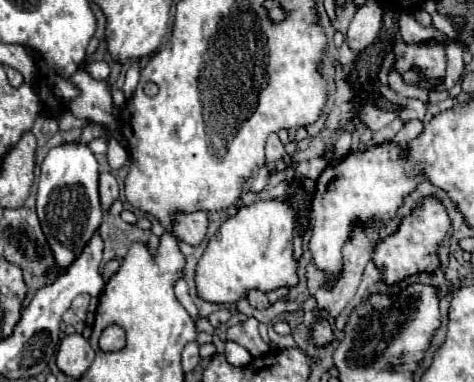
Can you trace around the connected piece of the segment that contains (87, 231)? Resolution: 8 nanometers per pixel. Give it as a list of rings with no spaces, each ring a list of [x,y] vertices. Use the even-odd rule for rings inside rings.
[[[69,143],[55,147],[47,153],[41,163],[41,177],[37,187],[37,215],[41,219],[41,229],[45,231],[47,243],[53,251],[55,269],[49,271],[51,277],[57,277],[89,243],[93,233],[101,225],[101,205],[97,193],[99,165],[95,155],[87,145]]]

